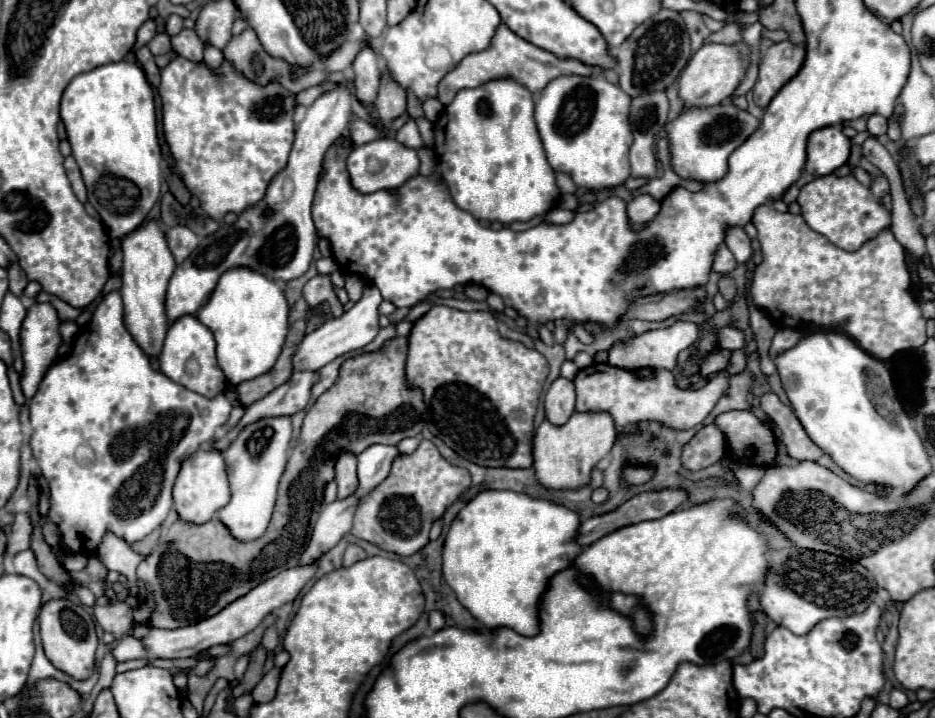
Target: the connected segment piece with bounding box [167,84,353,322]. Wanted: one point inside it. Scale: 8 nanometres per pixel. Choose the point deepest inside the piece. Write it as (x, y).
(276, 237)

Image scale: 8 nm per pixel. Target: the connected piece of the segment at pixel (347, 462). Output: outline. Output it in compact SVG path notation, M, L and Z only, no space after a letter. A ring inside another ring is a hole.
M341 456L341 460L337 460L335 480L339 486L339 490L337 490L339 500L349 496L349 492L353 492L353 488L357 488L357 458L355 456Z

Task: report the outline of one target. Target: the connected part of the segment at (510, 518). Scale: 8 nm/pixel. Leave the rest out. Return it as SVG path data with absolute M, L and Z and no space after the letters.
M513 490L479 492L453 520L443 545L443 578L455 590L459 602L487 630L511 628L517 634L539 634L539 604L553 574L571 568L583 546L575 540L581 526L579 512L561 504L533 498Z

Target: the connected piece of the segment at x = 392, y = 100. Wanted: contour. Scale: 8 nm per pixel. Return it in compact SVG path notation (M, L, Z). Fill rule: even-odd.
M383 70L381 88L379 88L379 96L377 96L377 112L379 112L381 120L387 124L387 122L395 120L397 116L405 114L405 108L407 108L405 90L393 80L393 76L387 70Z

